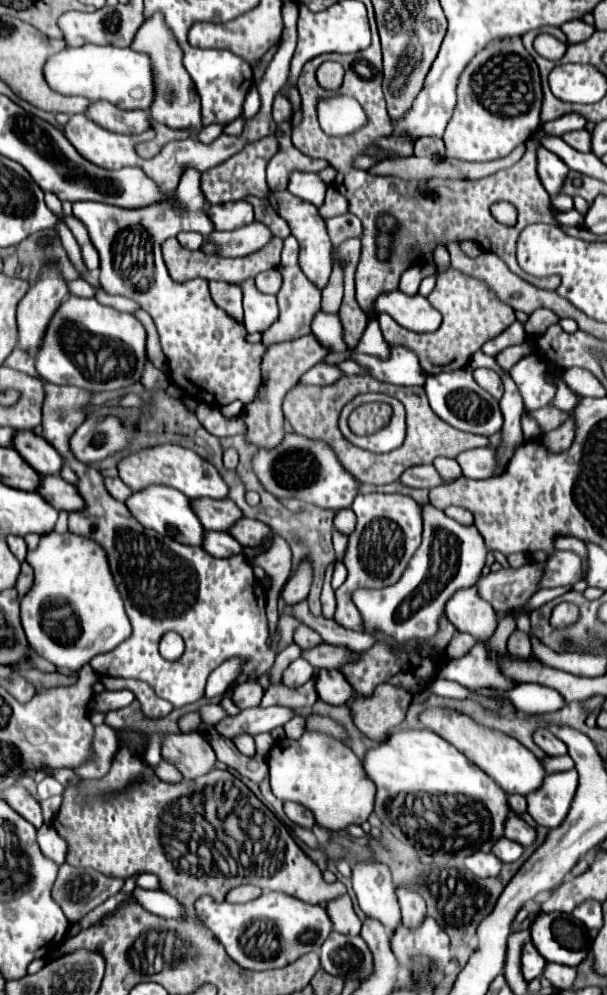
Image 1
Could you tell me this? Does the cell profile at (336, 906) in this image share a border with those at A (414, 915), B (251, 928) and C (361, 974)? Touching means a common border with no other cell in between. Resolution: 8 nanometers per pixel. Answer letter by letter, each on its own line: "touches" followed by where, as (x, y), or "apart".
A: apart
B: touches (330, 917)
C: touches (346, 934)

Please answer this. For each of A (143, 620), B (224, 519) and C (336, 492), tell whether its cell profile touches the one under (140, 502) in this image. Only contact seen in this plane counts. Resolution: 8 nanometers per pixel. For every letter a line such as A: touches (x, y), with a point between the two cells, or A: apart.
A: touches (156, 530)
B: touches (197, 516)
C: apart

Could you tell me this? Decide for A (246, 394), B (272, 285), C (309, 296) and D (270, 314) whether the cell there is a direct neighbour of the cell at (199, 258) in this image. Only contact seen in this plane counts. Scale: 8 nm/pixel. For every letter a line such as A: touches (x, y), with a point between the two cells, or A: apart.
A: touches (167, 267)
B: touches (265, 270)
C: touches (280, 253)
D: touches (247, 279)

